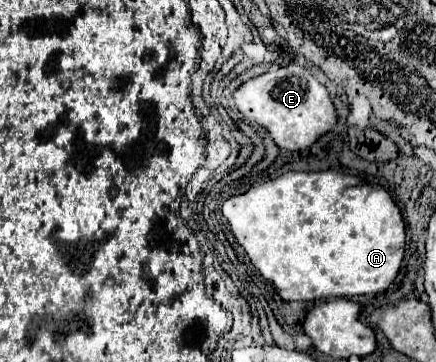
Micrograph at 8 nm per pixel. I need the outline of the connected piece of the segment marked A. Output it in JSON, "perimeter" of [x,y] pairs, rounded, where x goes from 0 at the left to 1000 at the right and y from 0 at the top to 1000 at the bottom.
{"perimeter":[[[663,472],[511,561],[511,594],[599,760],[635,793],[654,831],[727,831],[819,820],[883,804],[920,749],[929,710],[929,610],[878,511],[846,511],[787,472]]]}

